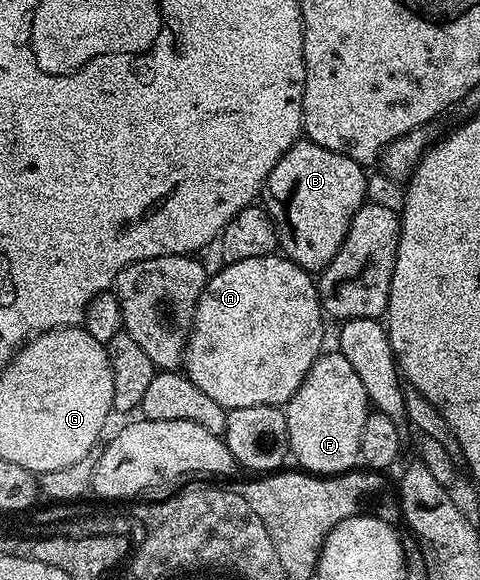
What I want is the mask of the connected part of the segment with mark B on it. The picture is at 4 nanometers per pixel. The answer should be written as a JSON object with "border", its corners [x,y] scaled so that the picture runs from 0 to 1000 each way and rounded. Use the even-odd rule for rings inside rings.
{"border":[[[623,241],[608,248],[608,255],[588,259],[577,267],[550,322],[552,333],[563,333],[563,343],[550,348],[550,359],[571,378],[585,436],[635,466],[667,469],[675,464],[692,441],[708,434],[708,421],[717,421],[717,407],[725,407],[733,372],[742,372],[754,350],[765,347],[765,305],[765,295],[742,276],[644,241]]]}

